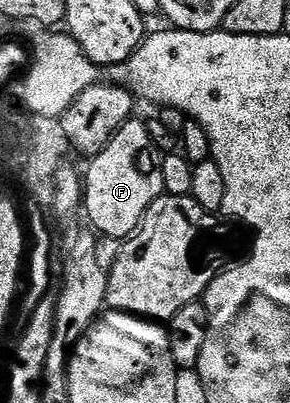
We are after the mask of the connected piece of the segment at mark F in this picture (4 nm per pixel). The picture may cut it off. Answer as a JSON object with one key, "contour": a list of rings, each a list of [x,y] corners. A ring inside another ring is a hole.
{"contour":[[[130,118],[104,150],[88,161],[89,169],[83,172],[83,216],[85,212],[100,235],[120,241],[132,236],[145,211],[165,192],[159,156],[153,153],[153,144],[155,140],[149,135],[148,127],[137,118]]]}

